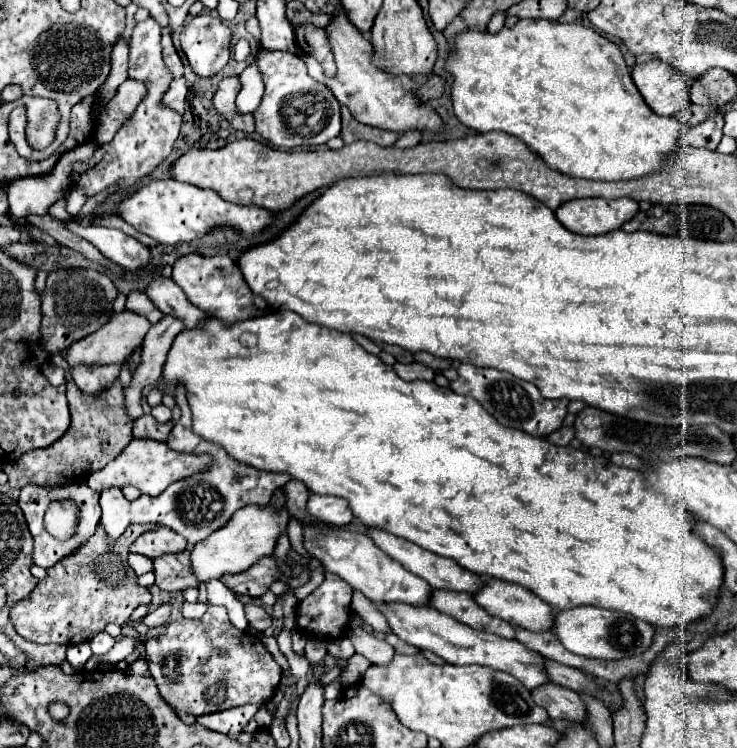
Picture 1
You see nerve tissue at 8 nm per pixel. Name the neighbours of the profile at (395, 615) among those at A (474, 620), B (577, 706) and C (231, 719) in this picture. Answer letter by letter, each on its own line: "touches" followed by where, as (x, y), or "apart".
A: touches (469, 625)
B: touches (540, 685)
C: apart

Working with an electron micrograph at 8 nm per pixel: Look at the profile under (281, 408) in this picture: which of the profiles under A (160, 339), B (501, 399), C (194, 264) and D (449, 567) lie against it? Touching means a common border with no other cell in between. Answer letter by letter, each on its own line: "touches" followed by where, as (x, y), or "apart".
A: touches (168, 351)
B: touches (492, 415)
C: touches (237, 321)
D: touches (427, 549)

